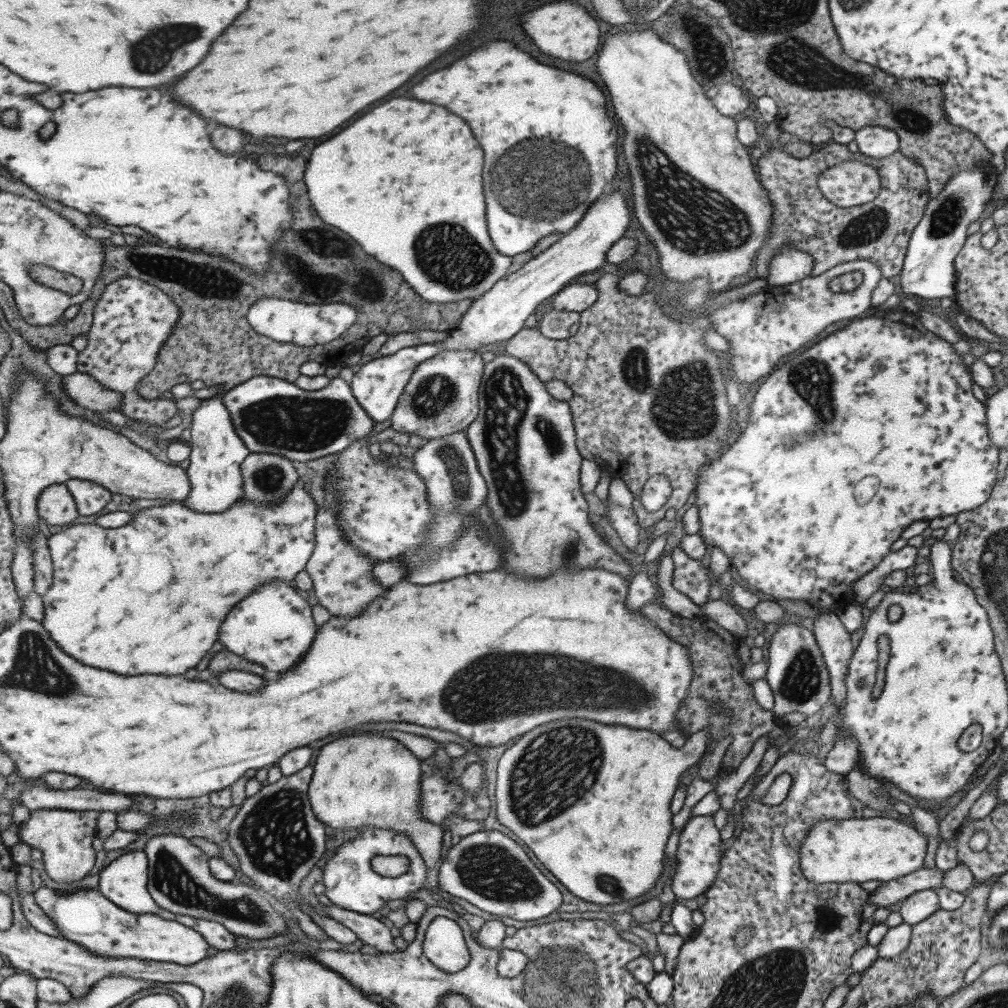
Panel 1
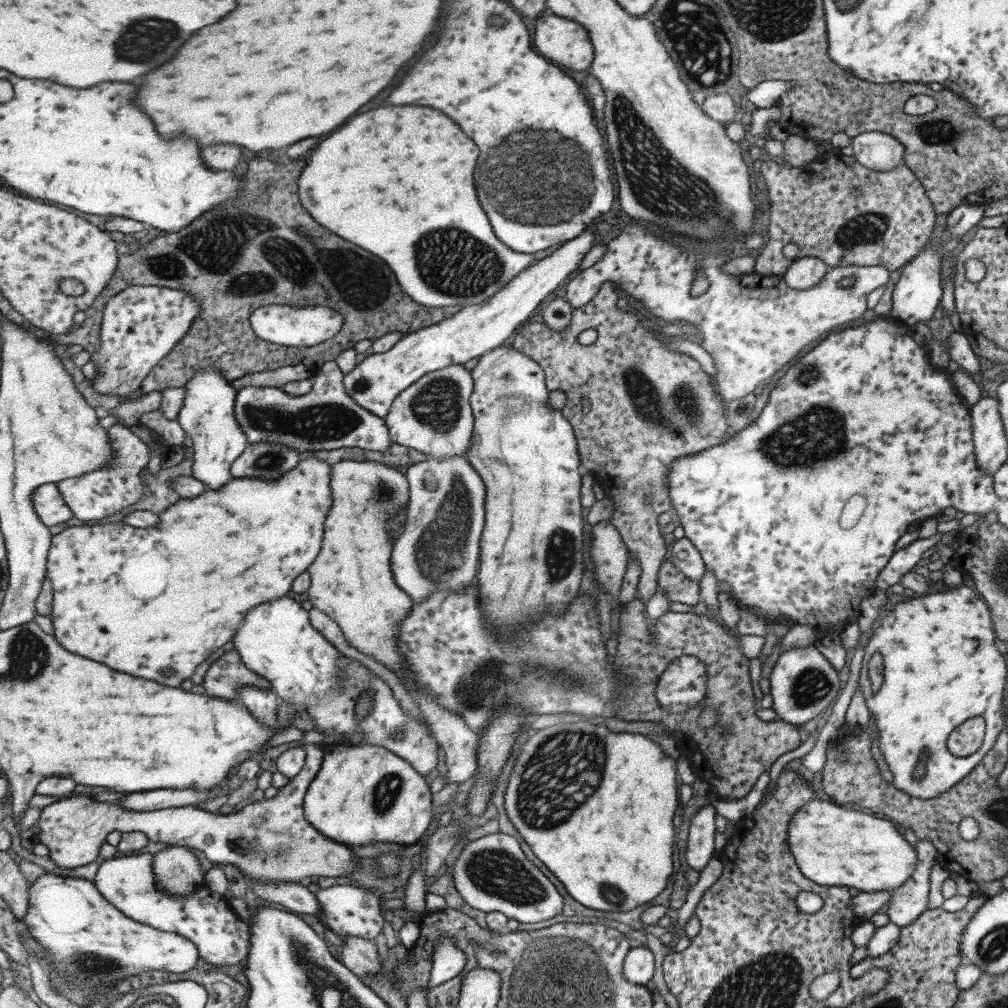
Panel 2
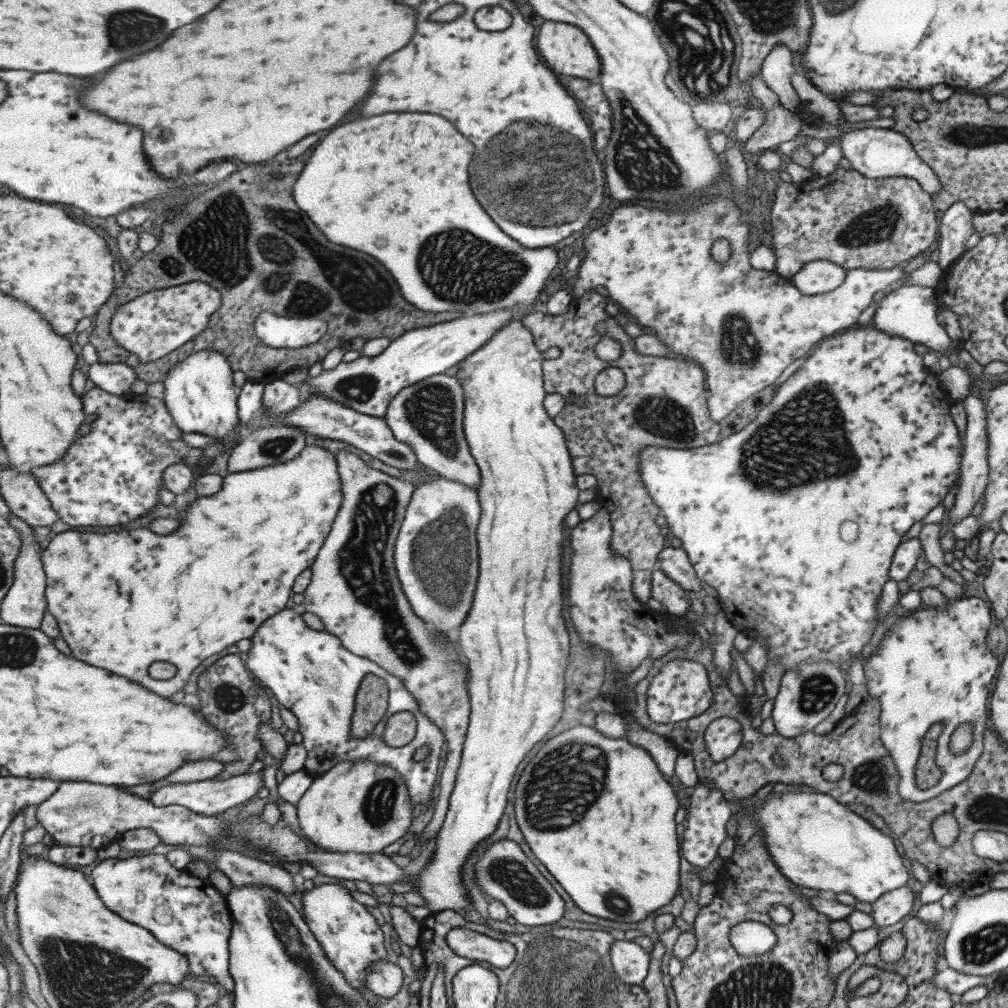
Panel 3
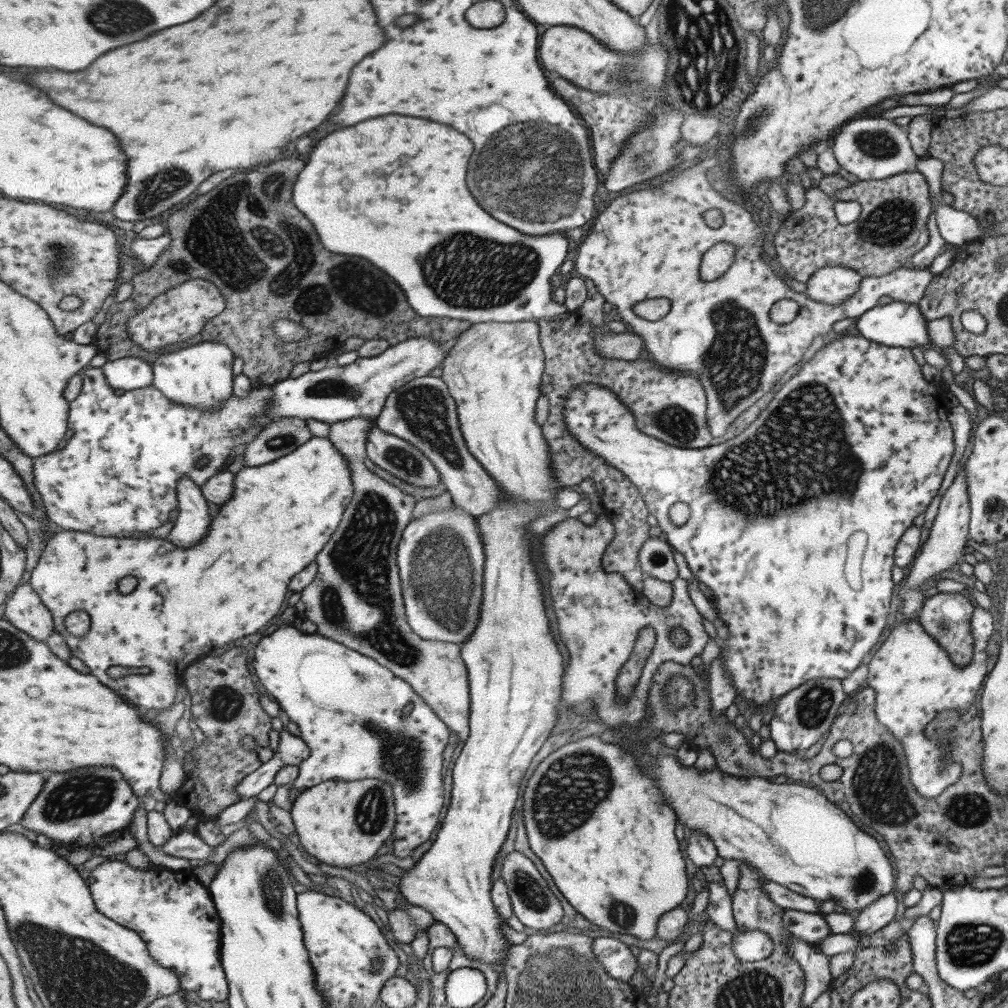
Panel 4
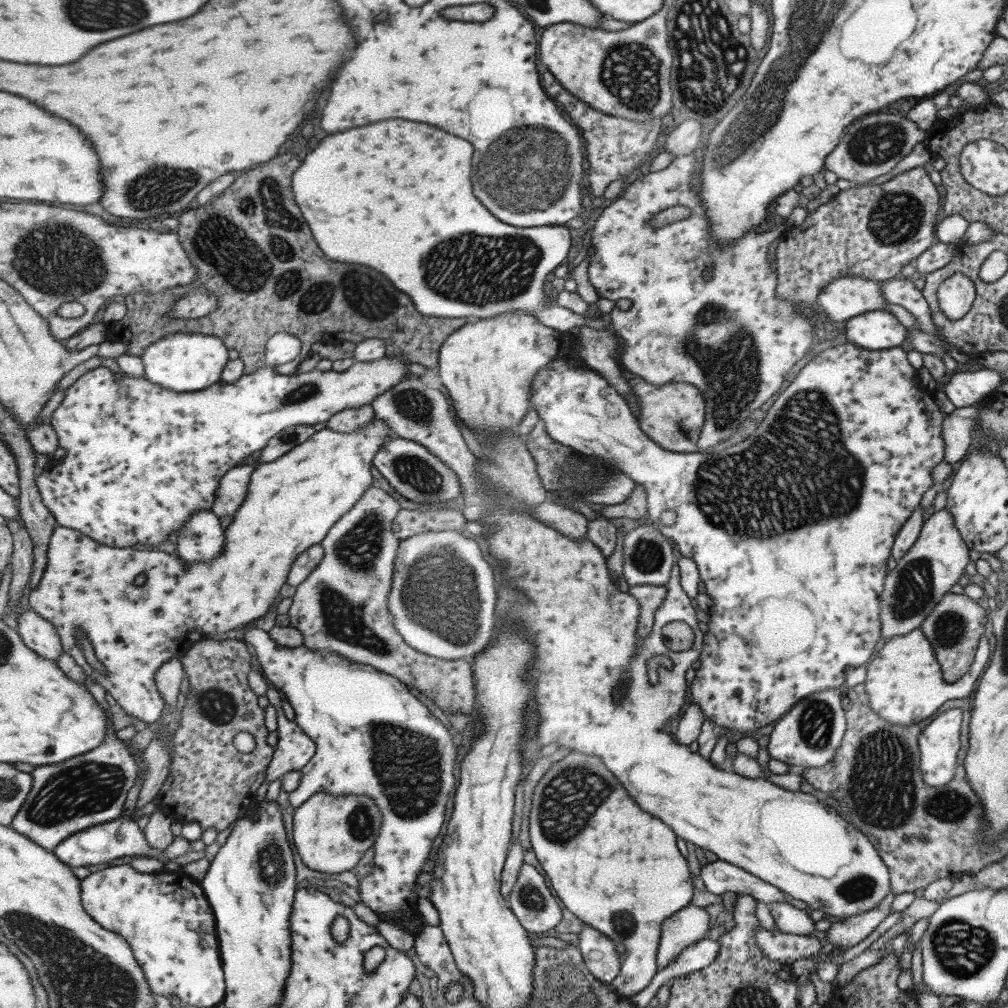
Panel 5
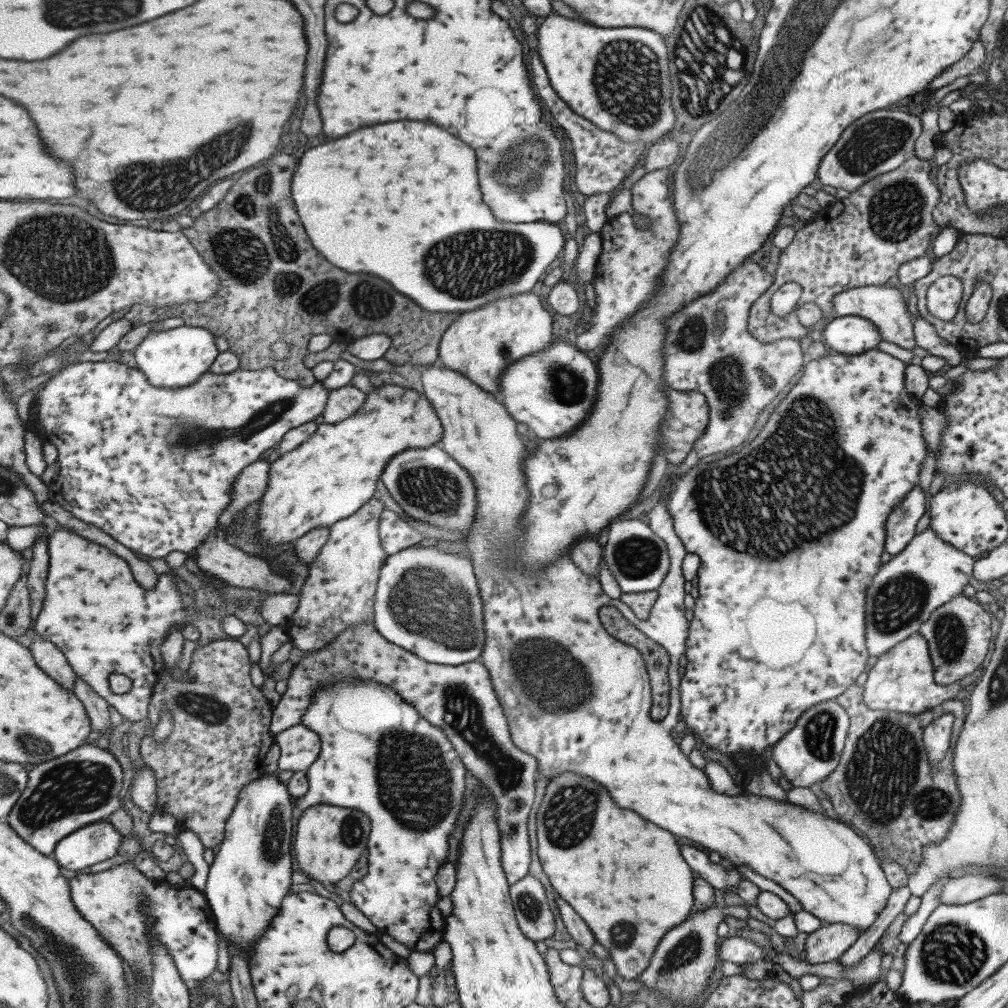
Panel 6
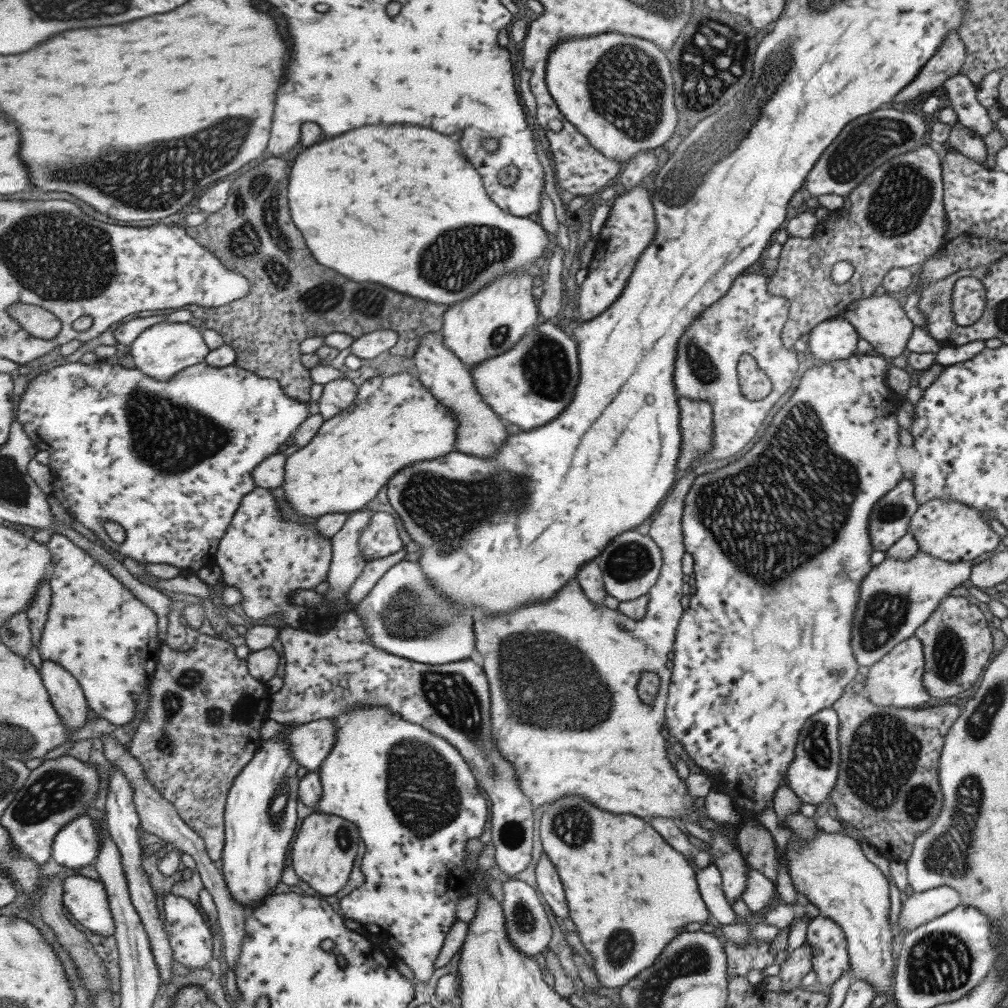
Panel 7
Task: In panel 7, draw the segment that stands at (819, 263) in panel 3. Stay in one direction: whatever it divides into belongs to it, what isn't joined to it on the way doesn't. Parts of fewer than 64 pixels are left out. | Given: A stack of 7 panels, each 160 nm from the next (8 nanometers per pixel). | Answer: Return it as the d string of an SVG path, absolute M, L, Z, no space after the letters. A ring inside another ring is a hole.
M883 294L877 296L860 297L850 302L842 314L842 317L855 328L862 340L867 340L871 345L872 353L894 358L899 356L905 348L905 343L911 336L911 329L914 324L904 313L900 300L896 295Z

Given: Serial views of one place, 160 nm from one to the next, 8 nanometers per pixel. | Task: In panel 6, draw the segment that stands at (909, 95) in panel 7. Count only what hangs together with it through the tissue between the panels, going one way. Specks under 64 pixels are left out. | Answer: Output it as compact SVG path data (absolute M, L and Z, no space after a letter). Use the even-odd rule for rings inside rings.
M975 42L961 59L956 60L947 68L944 68L937 76L934 76L934 79L931 79L931 82L928 84L928 88L937 90L937 88L943 88L946 84L953 82L959 76L968 76L971 72L977 70L984 58L985 51L983 45Z

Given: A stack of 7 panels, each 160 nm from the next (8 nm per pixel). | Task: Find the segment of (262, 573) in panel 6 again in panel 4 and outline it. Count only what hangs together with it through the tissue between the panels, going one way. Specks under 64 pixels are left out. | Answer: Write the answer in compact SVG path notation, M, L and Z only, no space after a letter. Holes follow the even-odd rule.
M184 476L178 484L179 512L168 539L181 548L197 546L209 532L211 512L202 487Z

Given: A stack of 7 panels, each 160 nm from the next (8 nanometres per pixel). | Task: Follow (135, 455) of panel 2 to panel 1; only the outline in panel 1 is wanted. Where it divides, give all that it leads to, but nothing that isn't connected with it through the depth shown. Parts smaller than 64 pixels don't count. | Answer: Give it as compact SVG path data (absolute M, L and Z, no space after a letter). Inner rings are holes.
M75 478L66 483L78 504L80 516L99 514L113 500L113 493L103 485L90 480Z

